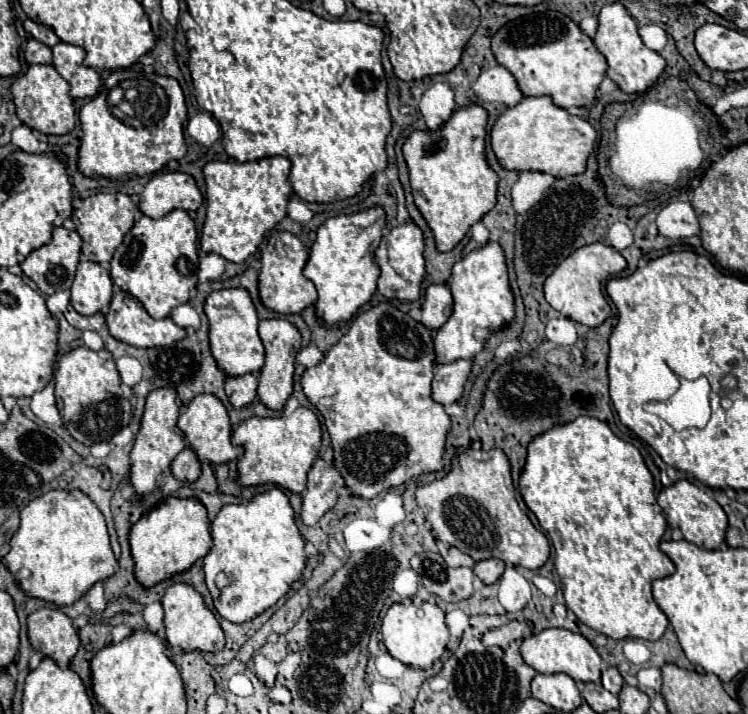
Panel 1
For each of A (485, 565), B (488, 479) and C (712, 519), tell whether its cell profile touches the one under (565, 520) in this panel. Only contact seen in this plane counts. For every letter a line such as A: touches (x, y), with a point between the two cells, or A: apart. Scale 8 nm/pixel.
A: apart
B: touches (550, 543)
C: touches (661, 510)

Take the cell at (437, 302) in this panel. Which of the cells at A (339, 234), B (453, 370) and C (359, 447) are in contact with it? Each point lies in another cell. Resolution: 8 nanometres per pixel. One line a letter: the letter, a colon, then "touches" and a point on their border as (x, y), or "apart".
A: apart
B: apart
C: touches (426, 326)

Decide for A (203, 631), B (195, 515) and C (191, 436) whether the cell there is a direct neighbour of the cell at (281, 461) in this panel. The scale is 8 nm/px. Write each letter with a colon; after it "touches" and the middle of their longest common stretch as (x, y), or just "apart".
A: apart
B: apart
C: touches (236, 445)

